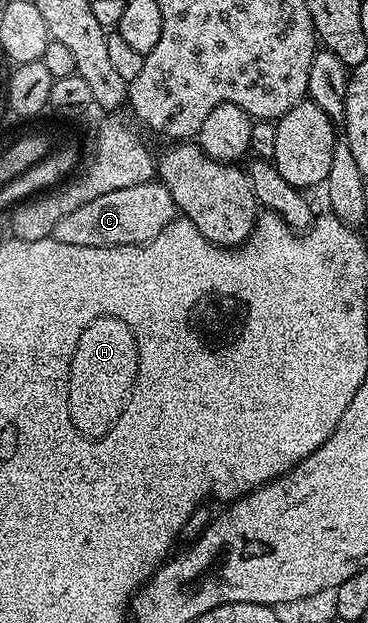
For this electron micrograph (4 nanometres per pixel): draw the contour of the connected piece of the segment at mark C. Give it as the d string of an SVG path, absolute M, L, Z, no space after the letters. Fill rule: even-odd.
M149 182L138 186L126 186L126 190L114 190L86 202L79 210L66 214L58 226L54 226L51 239L66 242L66 246L90 246L109 248L127 244L147 244L157 236L167 224L177 219L178 209L170 190L159 182Z

